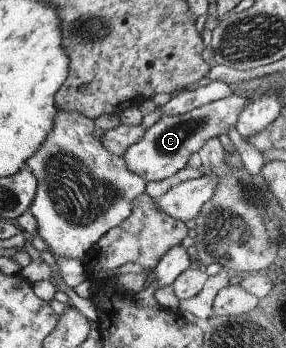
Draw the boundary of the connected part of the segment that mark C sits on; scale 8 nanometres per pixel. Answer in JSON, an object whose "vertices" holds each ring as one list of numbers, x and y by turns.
{"vertices":[[232,93,225,98,213,101,202,107,190,110,185,114,159,119,151,128,148,128,139,140,132,144,124,153,127,168,144,178,146,183,162,181,176,175,181,168,187,166,189,156,193,152,199,152,206,140,211,137,219,137,228,134,229,128,235,126,240,112,247,103,247,97,237,96]]}

